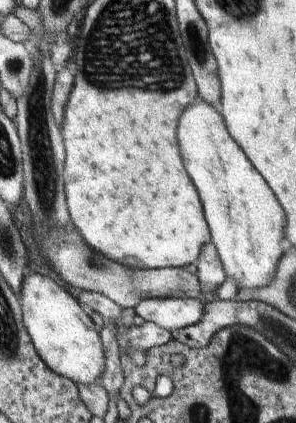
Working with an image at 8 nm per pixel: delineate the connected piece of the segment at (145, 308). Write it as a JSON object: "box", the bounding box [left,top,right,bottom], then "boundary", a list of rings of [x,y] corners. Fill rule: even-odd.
{"box":[133,297,205,331],"boundary":[[[205,297],[203,299],[145,299],[139,301],[133,311],[145,323],[159,325],[167,331],[179,331],[183,327],[191,327],[201,321],[205,313]]]}

